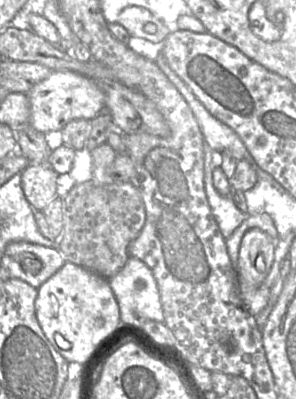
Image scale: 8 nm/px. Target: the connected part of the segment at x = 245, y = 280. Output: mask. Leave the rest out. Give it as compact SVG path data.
M259 229L248 230L242 238L237 264L239 293L244 303L267 277L275 254L275 241Z

